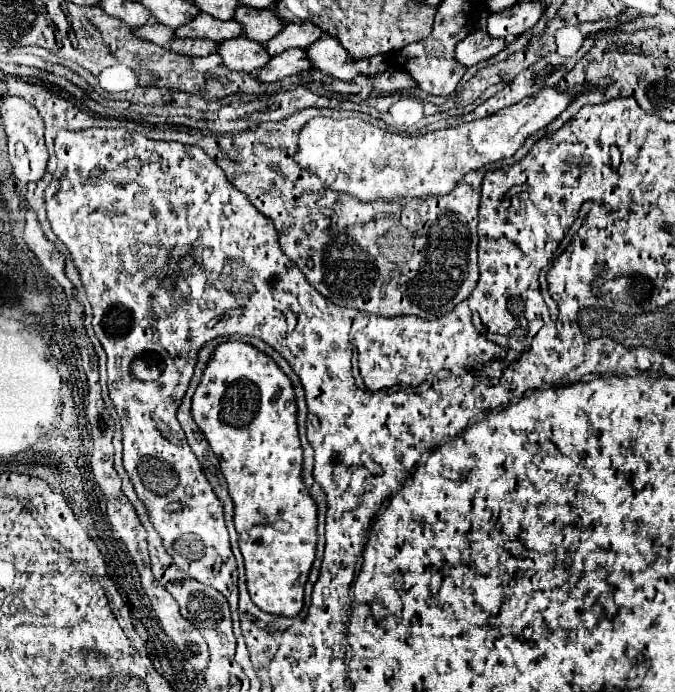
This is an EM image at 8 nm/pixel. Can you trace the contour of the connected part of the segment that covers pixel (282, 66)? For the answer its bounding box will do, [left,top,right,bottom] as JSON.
[259,49,309,83]

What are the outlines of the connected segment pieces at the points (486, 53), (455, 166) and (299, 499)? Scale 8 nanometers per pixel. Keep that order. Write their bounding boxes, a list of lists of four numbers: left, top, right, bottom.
[[455,11,505,67],[293,87,581,203],[191,343,317,617]]

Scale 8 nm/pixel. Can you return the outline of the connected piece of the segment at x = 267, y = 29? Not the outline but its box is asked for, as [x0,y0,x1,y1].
[235,5,283,43]

